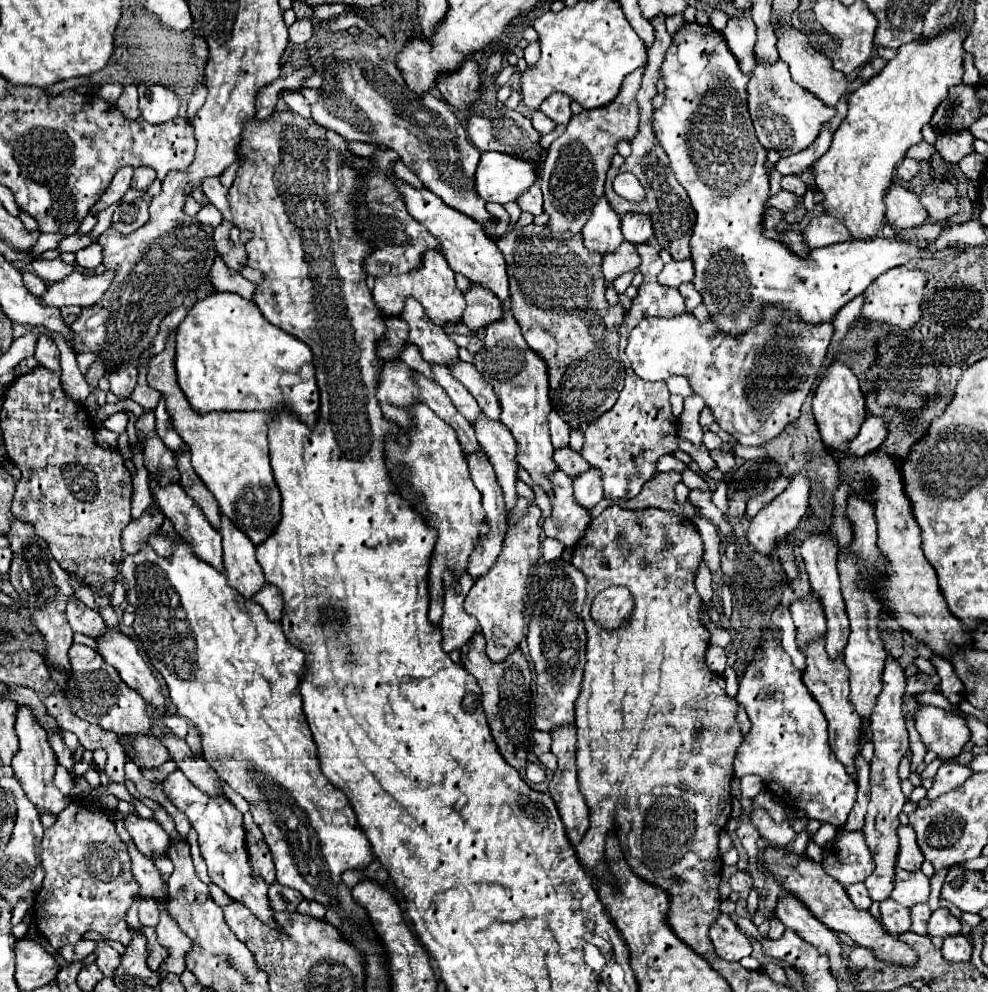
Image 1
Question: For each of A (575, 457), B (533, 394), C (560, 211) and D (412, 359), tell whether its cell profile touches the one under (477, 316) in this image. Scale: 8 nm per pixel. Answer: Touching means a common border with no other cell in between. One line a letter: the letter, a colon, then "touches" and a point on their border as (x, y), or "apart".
A: apart
B: touches (496, 319)
C: apart
D: apart

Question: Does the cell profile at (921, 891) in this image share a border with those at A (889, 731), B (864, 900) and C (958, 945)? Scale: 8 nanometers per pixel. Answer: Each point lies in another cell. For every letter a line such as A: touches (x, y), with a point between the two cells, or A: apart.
A: touches (893, 881)
B: apart
C: apart

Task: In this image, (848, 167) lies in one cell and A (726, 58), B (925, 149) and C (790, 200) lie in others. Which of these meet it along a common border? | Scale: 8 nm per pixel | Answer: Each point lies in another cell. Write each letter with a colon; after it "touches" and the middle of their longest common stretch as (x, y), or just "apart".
A: touches (864, 239)
B: touches (911, 146)
C: apart

